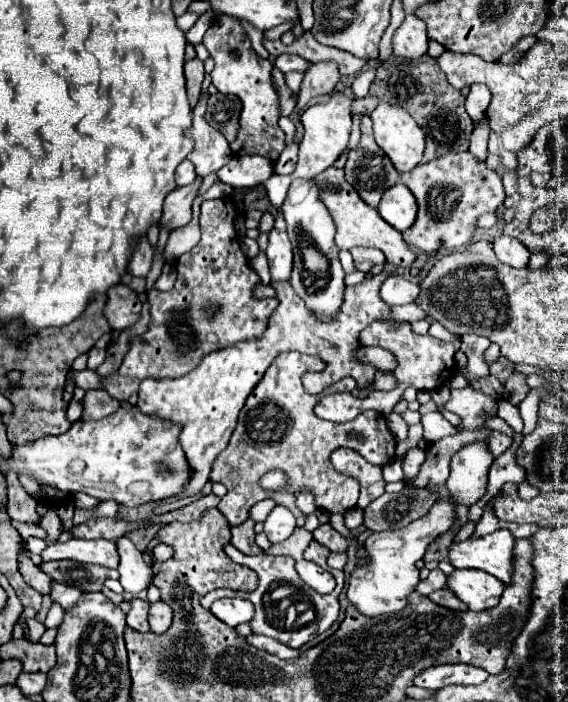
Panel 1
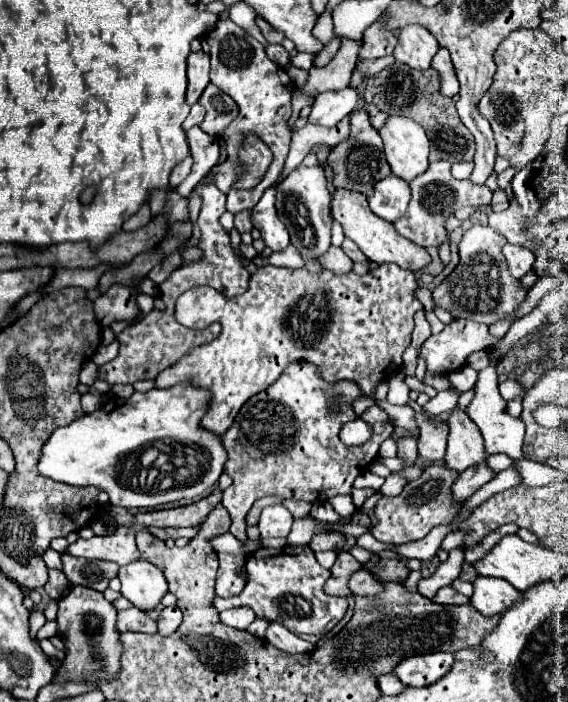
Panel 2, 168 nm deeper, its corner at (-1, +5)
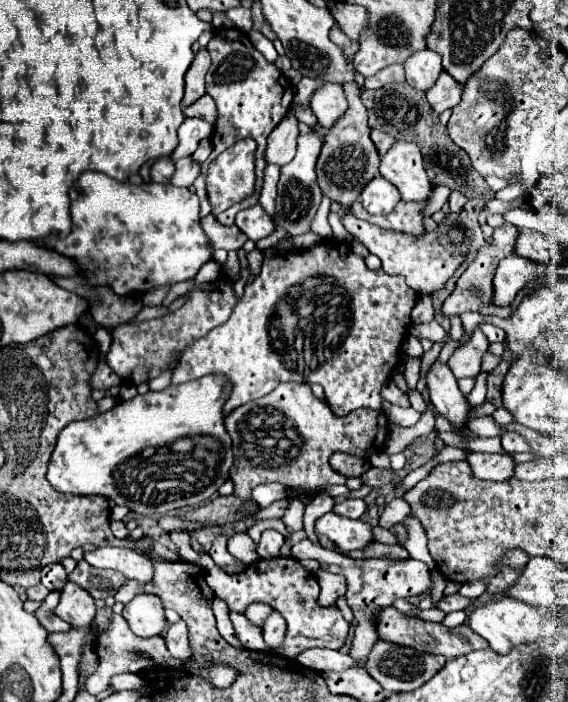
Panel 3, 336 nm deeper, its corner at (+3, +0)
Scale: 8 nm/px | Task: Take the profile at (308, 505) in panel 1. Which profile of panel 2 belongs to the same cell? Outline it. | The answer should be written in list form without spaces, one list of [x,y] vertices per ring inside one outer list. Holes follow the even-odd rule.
[[[325,503],[325,505],[313,505],[311,517],[319,519],[319,521],[331,521],[331,523],[337,523],[337,521],[341,519],[341,517],[333,511],[333,507],[331,507],[329,503]]]

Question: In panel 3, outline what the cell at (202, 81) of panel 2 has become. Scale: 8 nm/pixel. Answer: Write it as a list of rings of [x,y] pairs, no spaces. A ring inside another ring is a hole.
[[[201,48],[195,54],[195,60],[193,60],[193,64],[191,64],[191,68],[187,70],[187,76],[185,76],[183,106],[197,102],[205,94],[205,74],[207,74],[209,66],[211,66],[211,56],[209,56],[207,48]]]

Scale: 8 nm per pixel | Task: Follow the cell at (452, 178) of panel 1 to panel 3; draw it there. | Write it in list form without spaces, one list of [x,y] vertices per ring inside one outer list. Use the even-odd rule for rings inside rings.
[[[401,200],[391,214],[385,216],[371,216],[369,212],[365,212],[365,208],[361,206],[361,202],[355,202],[349,210],[353,212],[353,216],[367,220],[371,224],[383,226],[383,228],[391,228],[391,230],[399,230],[399,232],[411,232],[411,234],[423,234],[423,214],[421,210],[427,206],[427,202],[405,202]]]

